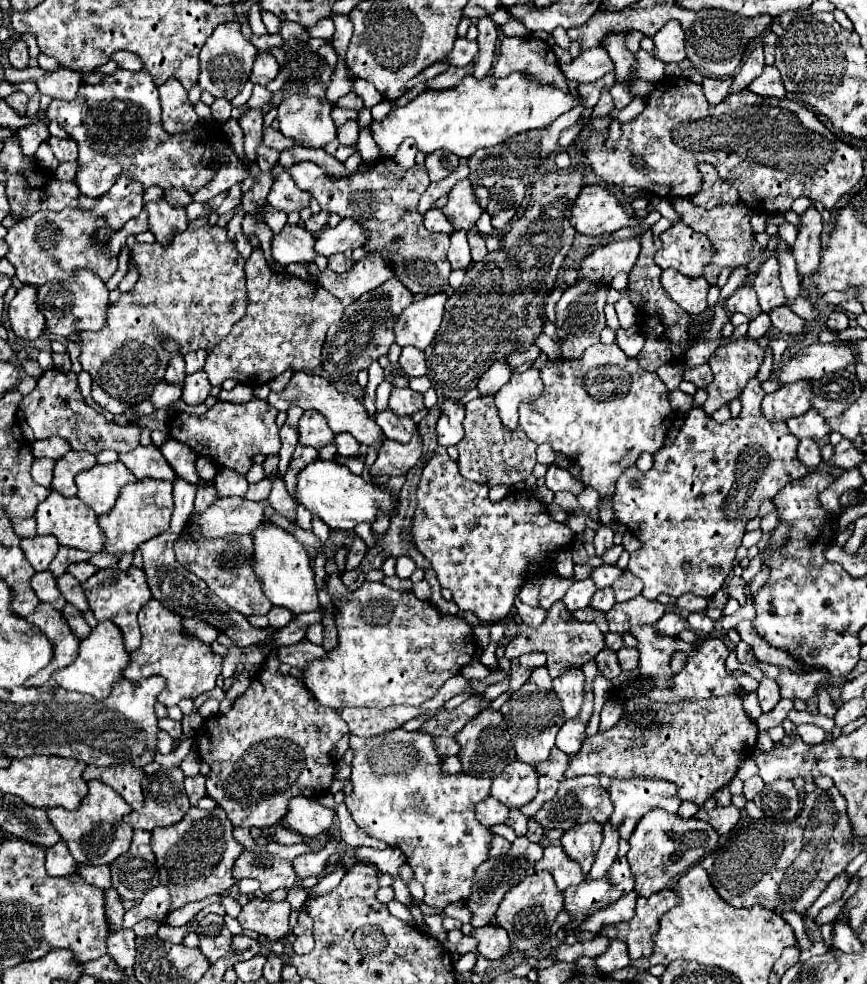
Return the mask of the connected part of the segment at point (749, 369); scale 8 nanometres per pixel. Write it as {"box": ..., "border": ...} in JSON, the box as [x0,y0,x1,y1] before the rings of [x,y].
{"box":[702,338,765,416],"border":[[[739,338],[737,342],[719,348],[719,350],[713,354],[711,362],[709,362],[715,378],[713,378],[713,382],[707,386],[707,394],[709,394],[709,396],[707,396],[707,400],[702,406],[703,410],[709,416],[712,416],[721,406],[729,404],[733,398],[739,398],[739,394],[741,394],[743,386],[749,382],[749,378],[753,378],[753,376],[757,374],[757,370],[759,370],[759,366],[761,366],[761,362],[763,362],[763,356],[765,356],[765,348],[757,346],[755,340],[747,340],[747,338]]]}

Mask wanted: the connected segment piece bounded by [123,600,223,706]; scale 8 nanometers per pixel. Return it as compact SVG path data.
M149 600L141 610L139 610L139 626L143 632L143 642L139 650L131 652L131 660L127 668L123 670L123 676L127 680L143 680L149 676L163 676L167 686L159 694L159 702L163 706L173 706L183 698L197 698L199 694L213 690L215 680L221 674L221 662L223 658L213 654L211 648L197 638L183 638L179 634L179 616L171 614L165 606L159 602Z

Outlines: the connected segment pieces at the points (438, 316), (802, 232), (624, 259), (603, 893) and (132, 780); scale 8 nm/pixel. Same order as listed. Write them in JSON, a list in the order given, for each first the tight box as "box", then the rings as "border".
[{"box":[393,294,445,350],"border":[[[433,294],[407,306],[393,326],[395,344],[399,344],[401,348],[415,346],[419,350],[425,350],[441,326],[445,302],[445,294]]]},{"box":[793,206,821,276],"border":[[[809,206],[799,216],[799,228],[797,228],[797,240],[793,244],[793,256],[797,260],[799,276],[811,276],[821,260],[821,214],[815,210],[815,206]]]},{"box":[579,236,639,288],"border":[[[639,236],[631,240],[615,240],[607,246],[601,246],[593,250],[581,264],[579,280],[589,280],[597,288],[611,286],[613,276],[619,272],[629,274],[635,266],[635,260],[639,256]]]},{"box":[563,858,633,930],"border":[[[617,858],[607,872],[607,876],[597,880],[583,880],[577,886],[571,886],[563,892],[565,898],[565,912],[573,918],[563,928],[577,930],[583,918],[595,914],[597,910],[605,908],[607,904],[617,902],[621,896],[633,890],[633,874],[627,864],[627,858]]]},{"box":[83,762,143,810],"border":[[[119,762],[115,766],[107,768],[97,768],[97,766],[87,766],[83,770],[83,778],[89,780],[99,780],[107,786],[111,786],[121,798],[133,808],[139,810],[143,804],[143,792],[141,792],[141,780],[143,780],[143,770],[135,766],[127,766],[127,762]]]}]

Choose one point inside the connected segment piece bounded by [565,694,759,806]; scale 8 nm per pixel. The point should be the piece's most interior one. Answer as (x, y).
(698, 745)

